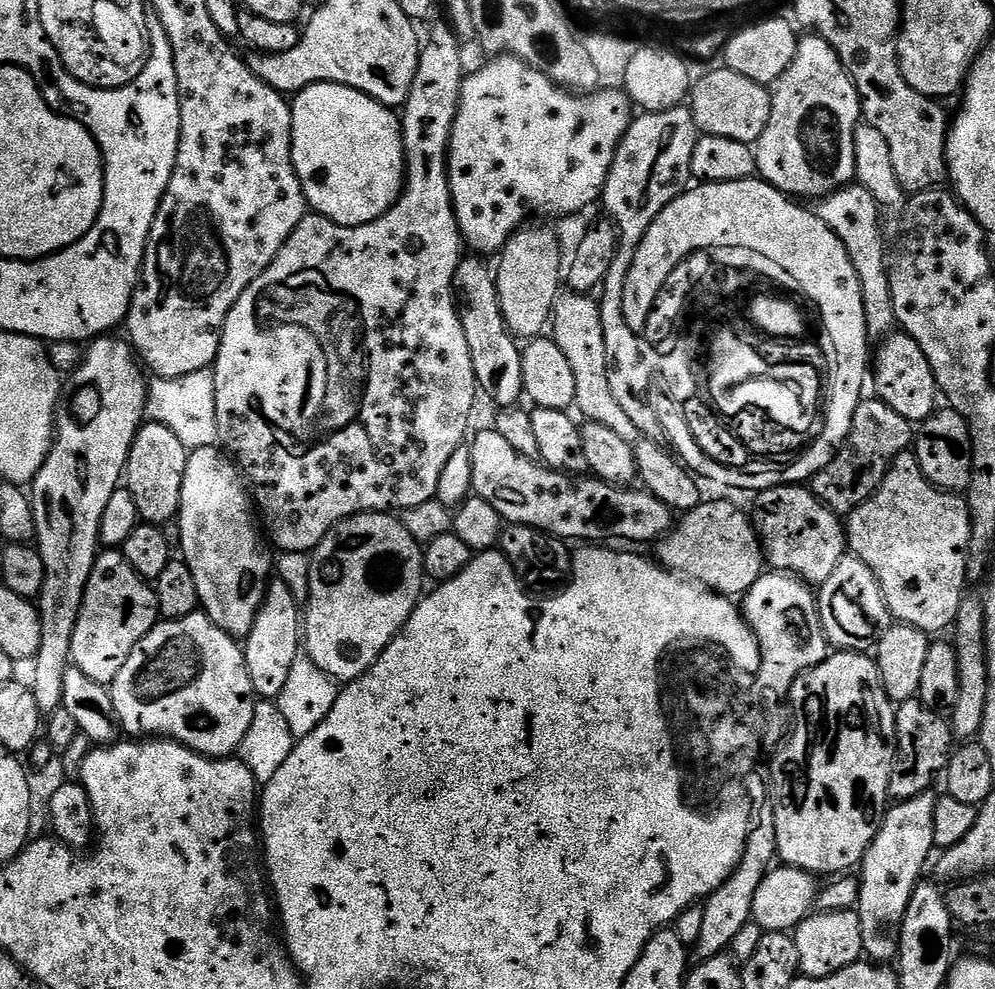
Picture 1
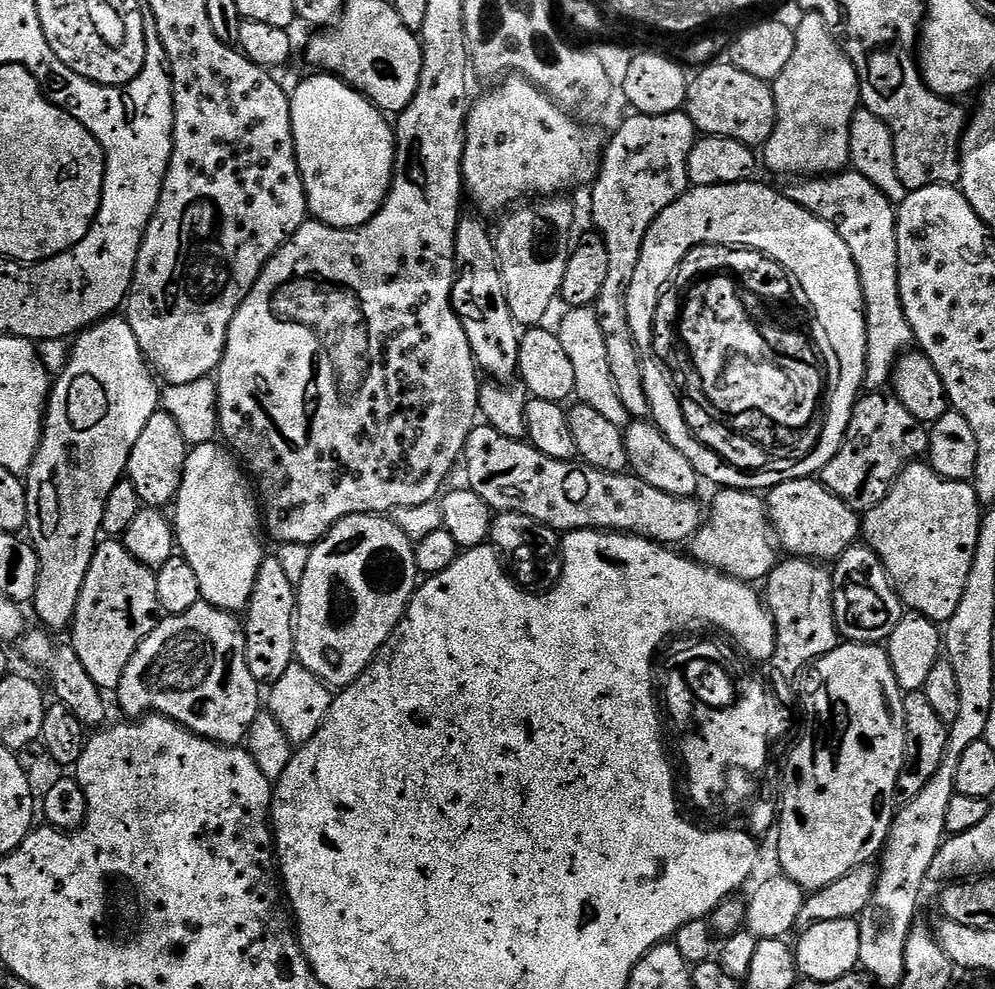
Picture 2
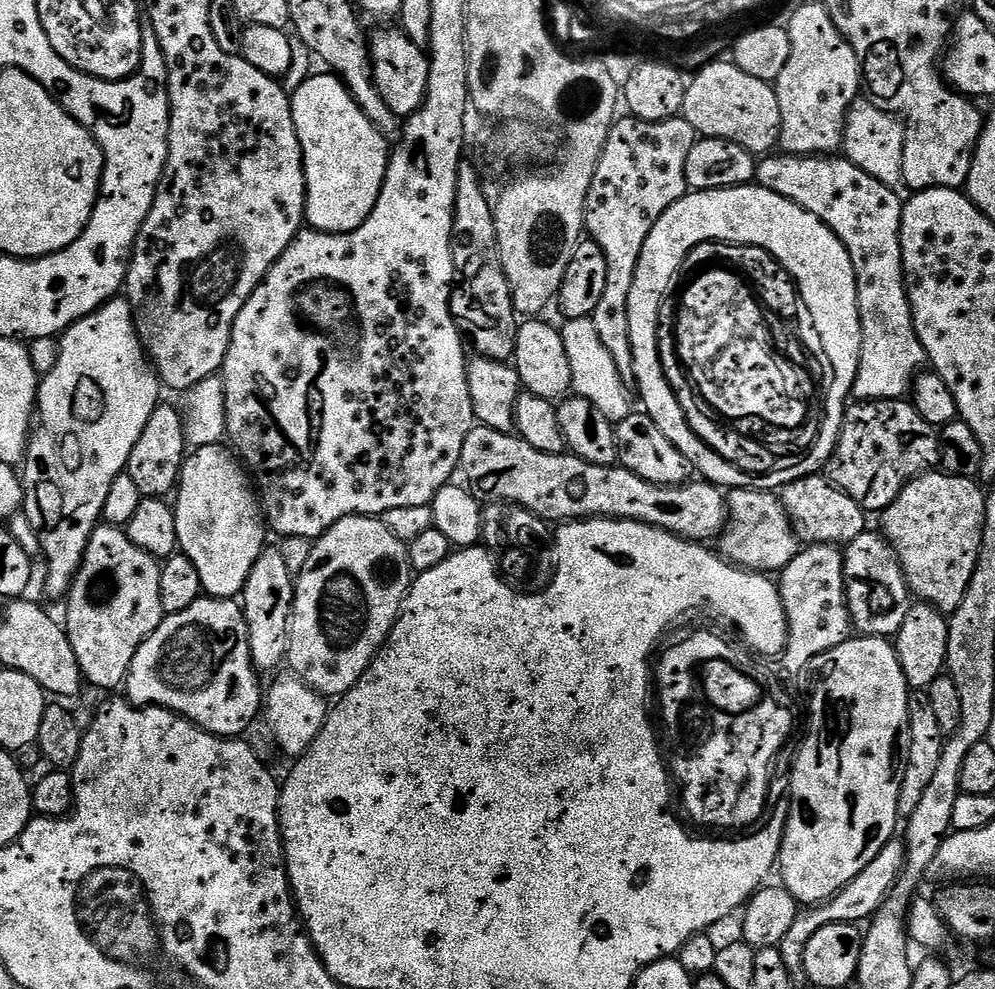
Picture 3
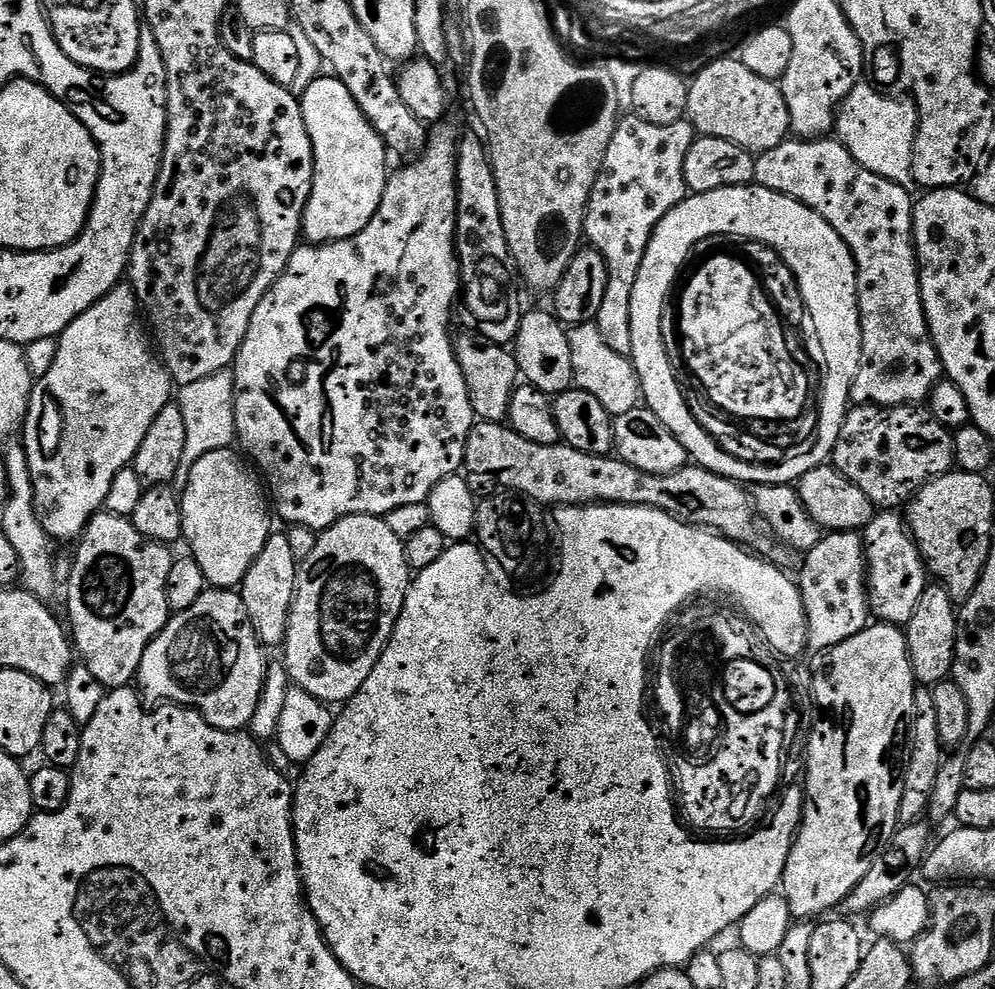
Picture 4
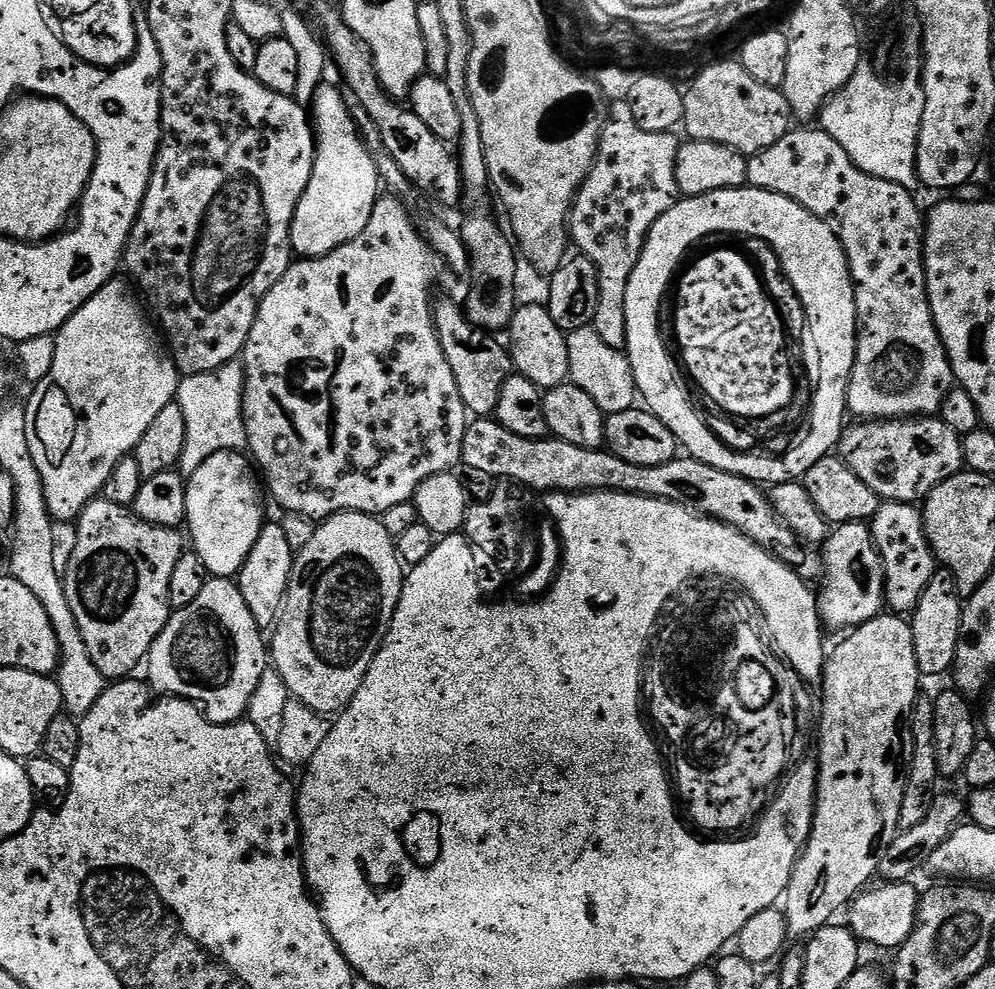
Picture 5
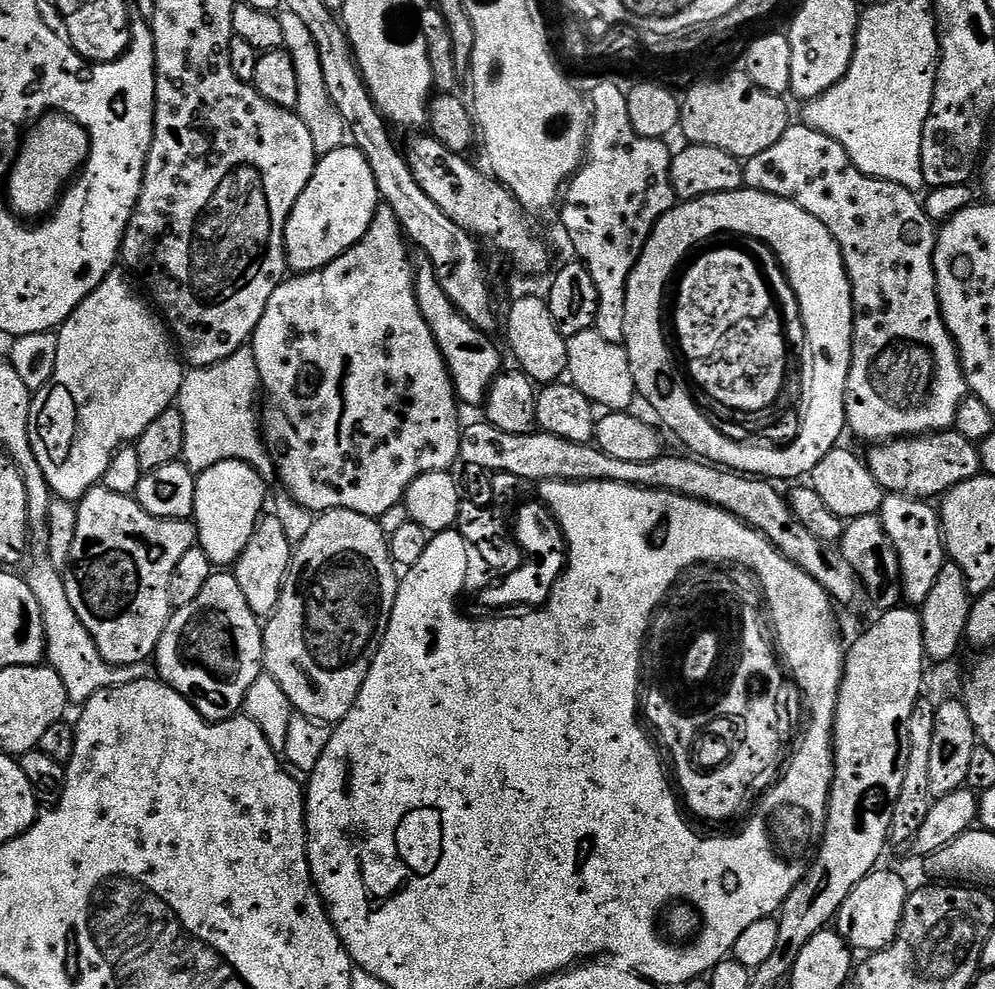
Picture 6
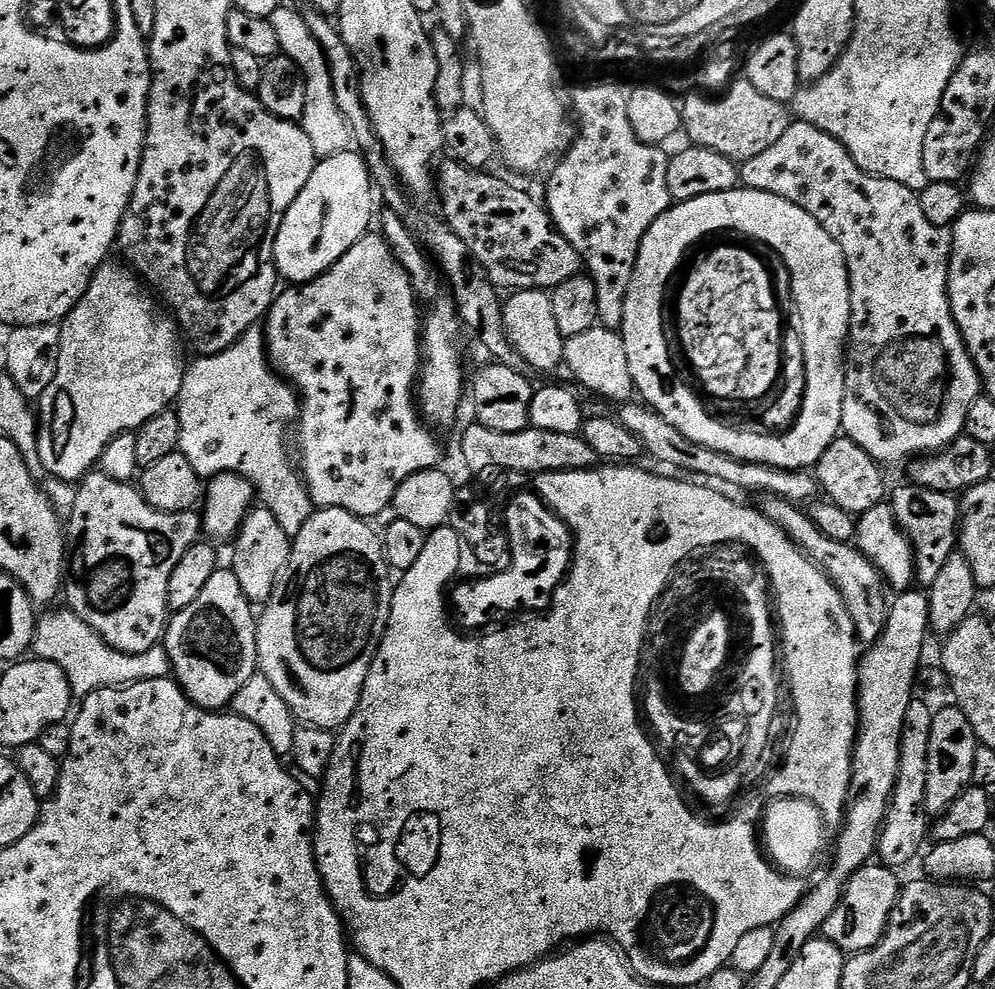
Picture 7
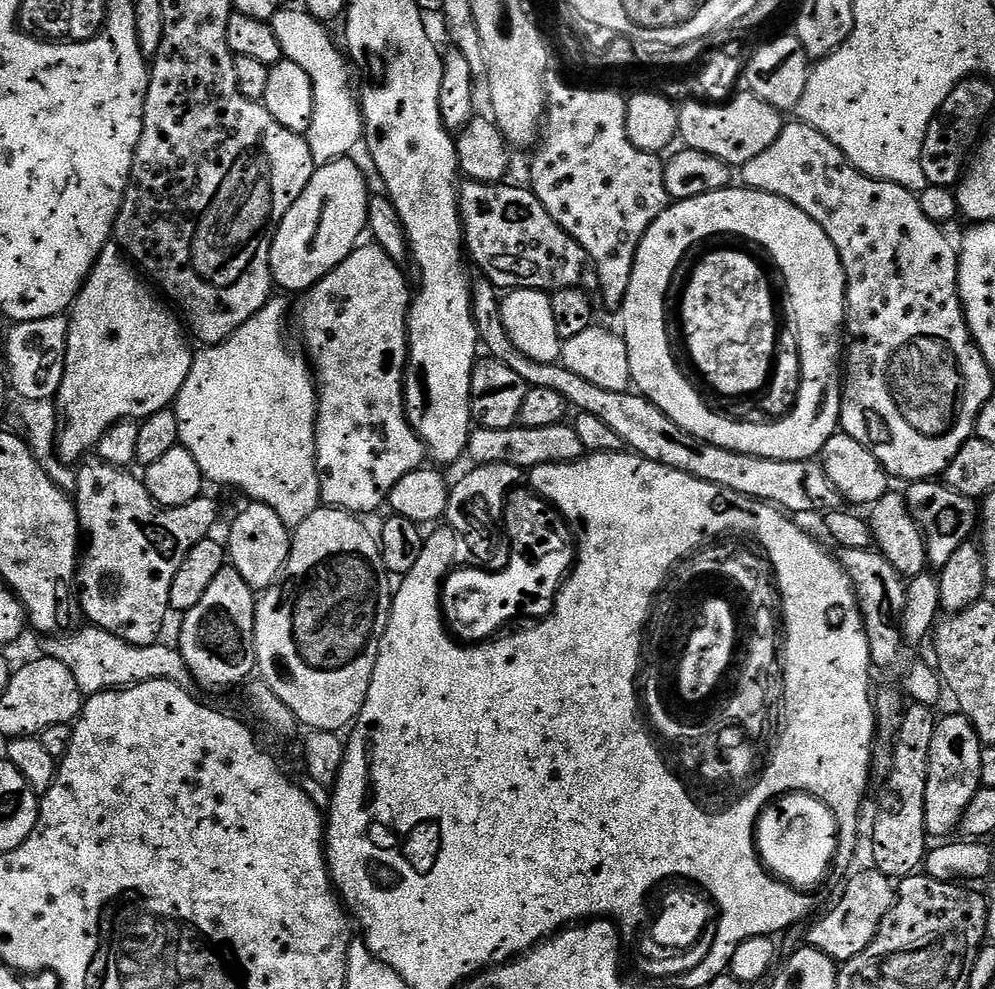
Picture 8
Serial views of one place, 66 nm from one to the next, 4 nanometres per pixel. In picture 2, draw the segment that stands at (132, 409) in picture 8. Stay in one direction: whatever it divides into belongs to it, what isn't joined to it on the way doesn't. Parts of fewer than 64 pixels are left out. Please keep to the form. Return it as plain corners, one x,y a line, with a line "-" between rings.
113,314
106,320
99,320
91,328
84,329
75,337
74,343
70,348
68,364
55,377
48,394
48,406
44,413
44,434
40,437
40,449
36,451
36,456
32,460
32,467
26,473
26,487
28,490
28,527
27,535
30,537
30,543
36,549
40,559
40,577
38,578
38,590
34,601
36,616
41,620
43,627
53,634
59,634
60,631
67,629
71,625
72,619
76,617
76,607
78,598
82,594
82,582
86,582
86,570
90,570
90,562
96,553
96,545
102,536
100,523
102,514
106,506
106,498
110,490
125,475
127,471
129,456
134,444
138,442
138,437
142,430
146,428
149,422
149,415
128,416
128,407
136,404
140,400
143,392
152,392
158,385
157,377
154,375
149,363
145,360
142,350
138,346
138,338
134,338
134,330
130,330
127,319
123,315

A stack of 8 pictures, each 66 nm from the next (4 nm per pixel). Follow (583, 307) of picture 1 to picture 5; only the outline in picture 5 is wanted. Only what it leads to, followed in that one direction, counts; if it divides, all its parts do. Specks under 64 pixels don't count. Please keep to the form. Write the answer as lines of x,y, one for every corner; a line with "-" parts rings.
591,326
567,333
567,337
570,358
568,375
571,383
586,390
586,394
590,394
590,398
594,398
594,402
598,402
598,406
608,416
634,407
638,393
627,355
619,348
606,346
606,342
602,342
602,337

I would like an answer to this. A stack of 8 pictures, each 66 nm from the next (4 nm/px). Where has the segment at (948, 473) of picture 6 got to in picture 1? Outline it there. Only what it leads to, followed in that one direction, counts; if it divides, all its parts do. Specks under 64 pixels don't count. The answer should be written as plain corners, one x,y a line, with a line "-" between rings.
865,398
861,400
858,410
854,410
854,426
844,445
824,469
812,476
812,493
837,516
847,518
855,508
862,506
862,502
875,494
878,486
882,486
882,478
886,478
896,463
898,454
909,451
913,444
913,421
890,410
890,406
879,398

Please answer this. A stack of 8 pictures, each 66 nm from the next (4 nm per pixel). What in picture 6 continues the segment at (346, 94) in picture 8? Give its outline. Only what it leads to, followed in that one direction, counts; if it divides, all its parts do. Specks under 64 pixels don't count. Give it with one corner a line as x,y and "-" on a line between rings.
286,10
281,11
279,17
282,22
283,51
290,54
294,70
298,74
298,102
294,111
302,118
306,130
310,130
310,138
314,138
317,157
322,157
345,147
346,129
342,122
342,114
338,114
334,102
330,102
330,94
326,94
326,78
322,78
322,62
318,62
318,46
314,46
310,30
306,30
306,25

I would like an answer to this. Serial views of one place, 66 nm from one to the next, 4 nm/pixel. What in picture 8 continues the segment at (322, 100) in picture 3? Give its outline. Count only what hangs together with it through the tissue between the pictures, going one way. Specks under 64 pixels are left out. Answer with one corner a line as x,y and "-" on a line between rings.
345,158
319,165
306,190
302,190
302,194
296,196
294,203
286,210
282,222
272,233
270,266
272,282
277,289
285,288
288,292
307,293
309,288
326,278
326,274
335,270
361,243
360,235
365,235
368,226
370,191
368,192
368,184
364,181
363,170
354,161
355,159

